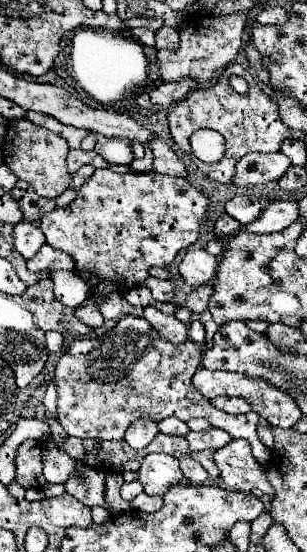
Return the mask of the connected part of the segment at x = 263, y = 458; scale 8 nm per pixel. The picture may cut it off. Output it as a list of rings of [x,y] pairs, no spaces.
[[[123,316],[111,332],[97,338],[73,338],[63,348],[63,354],[55,364],[59,422],[69,436],[121,440],[127,426],[141,416],[153,420],[177,416],[185,422],[191,418],[205,418],[233,438],[247,438],[255,458],[261,464],[267,464],[271,452],[259,440],[255,430],[259,414],[249,412],[245,420],[245,416],[225,414],[211,406],[211,402],[191,384],[199,366],[201,348],[195,342],[187,340],[179,346],[165,342],[145,318]]]

